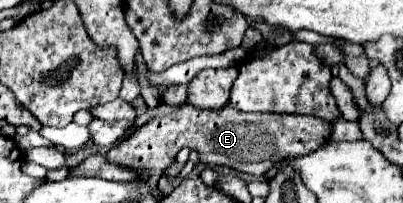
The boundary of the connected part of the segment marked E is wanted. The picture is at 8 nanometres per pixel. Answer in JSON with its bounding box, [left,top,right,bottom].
[105,103,333,187]

